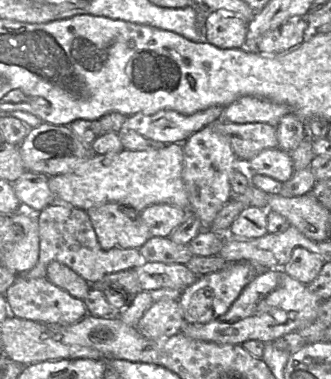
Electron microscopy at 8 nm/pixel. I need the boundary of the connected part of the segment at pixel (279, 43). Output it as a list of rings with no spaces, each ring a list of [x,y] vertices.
[[[292,17],[273,31],[266,33],[259,41],[258,53],[277,55],[301,45],[305,41],[308,22],[305,17]]]

